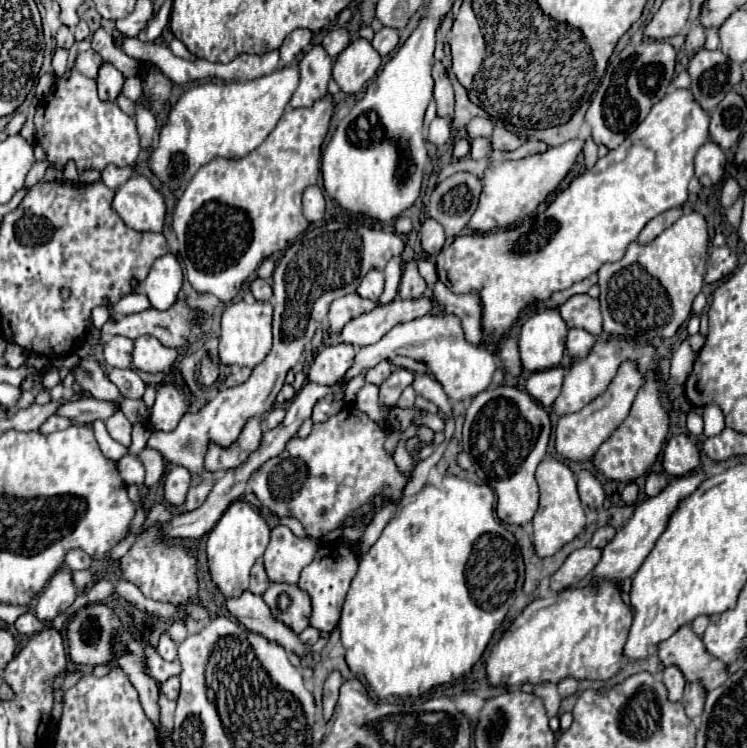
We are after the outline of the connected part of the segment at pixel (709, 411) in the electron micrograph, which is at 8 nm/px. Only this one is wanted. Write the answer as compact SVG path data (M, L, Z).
M714 405L704 407L702 417L704 417L704 435L706 437L714 437L724 429L724 415L718 407L714 407Z

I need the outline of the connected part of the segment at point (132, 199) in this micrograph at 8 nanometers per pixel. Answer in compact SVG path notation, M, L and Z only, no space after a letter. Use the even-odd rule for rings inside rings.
M134 175L120 185L112 207L134 231L160 233L164 227L164 197L144 175Z

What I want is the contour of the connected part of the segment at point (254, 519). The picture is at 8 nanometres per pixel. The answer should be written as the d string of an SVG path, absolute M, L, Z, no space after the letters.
M238 499L224 511L222 519L208 533L208 545L206 545L212 583L218 587L218 591L224 597L240 597L244 591L248 591L250 569L256 563L256 559L264 555L268 539L270 539L270 529L266 521L250 503Z

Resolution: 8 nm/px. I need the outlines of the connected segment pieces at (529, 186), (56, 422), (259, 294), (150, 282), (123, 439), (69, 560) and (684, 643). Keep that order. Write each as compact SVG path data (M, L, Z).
M572 139L564 145L550 147L546 153L536 153L520 161L502 161L492 165L482 179L484 189L480 195L478 209L468 221L468 229L476 233L488 233L488 231L494 231L496 227L500 229L500 227L512 225L518 219L530 215L540 203L546 201L546 197L566 177L566 173L570 171L570 167L574 165L582 149L584 149L584 139Z
M52 415L38 431L40 433L54 433L54 431L58 431L58 429L66 429L66 427L70 427L72 425L72 421L68 419L68 417L62 417L62 415Z
M254 279L252 285L250 285L250 289L252 289L252 295L254 295L258 301L270 301L270 299L272 299L272 287L270 287L270 283L264 281L264 279Z
M172 253L158 257L154 261L142 285L150 305L158 311L166 311L174 305L180 287L182 287L182 269L178 259Z
M122 411L114 413L108 421L106 421L106 429L110 433L112 439L116 439L118 443L122 443L124 447L130 447L130 433L132 433L132 423L124 417Z
M80 549L68 551L66 555L66 567L68 569L90 569L92 567L92 557Z
M690 625L680 627L668 641L658 645L658 655L664 667L676 665L688 681L702 681L708 691L720 687L726 679L726 665L716 661L706 649L702 639Z

